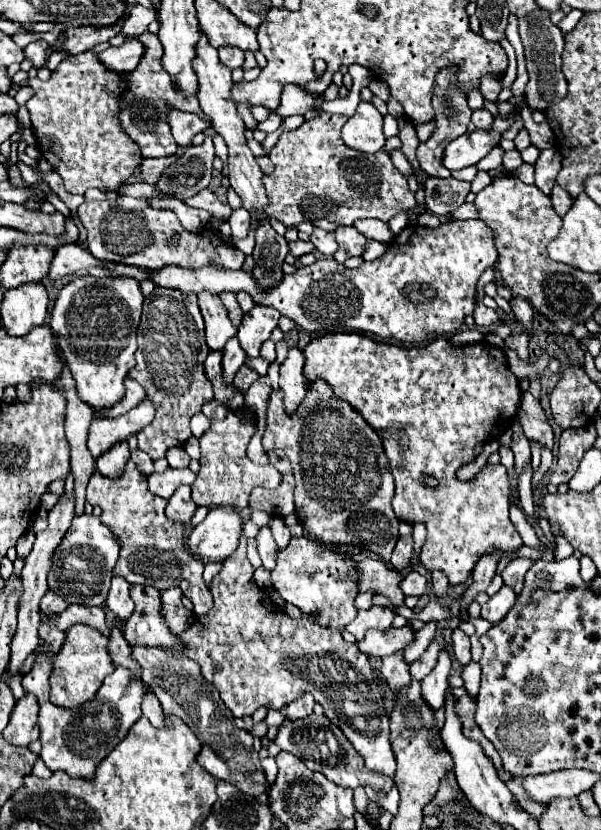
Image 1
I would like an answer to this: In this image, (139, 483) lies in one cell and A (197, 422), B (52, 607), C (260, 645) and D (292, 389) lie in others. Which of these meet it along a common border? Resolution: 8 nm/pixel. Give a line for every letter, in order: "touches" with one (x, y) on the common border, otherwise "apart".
A: apart
B: apart
C: touches (212, 604)
D: apart

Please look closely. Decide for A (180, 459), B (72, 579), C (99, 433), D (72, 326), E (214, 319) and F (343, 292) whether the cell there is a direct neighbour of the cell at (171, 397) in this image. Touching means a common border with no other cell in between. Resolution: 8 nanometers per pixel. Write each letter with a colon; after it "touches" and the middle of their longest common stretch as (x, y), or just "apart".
A: touches (171, 447)
B: apart
C: touches (153, 415)
D: touches (136, 338)
E: touches (203, 323)
F: touches (176, 289)

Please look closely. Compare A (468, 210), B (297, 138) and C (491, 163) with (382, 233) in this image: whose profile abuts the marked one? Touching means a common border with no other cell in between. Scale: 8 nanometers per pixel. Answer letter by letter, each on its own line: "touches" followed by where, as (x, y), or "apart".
A: apart
B: touches (371, 218)
C: apart

